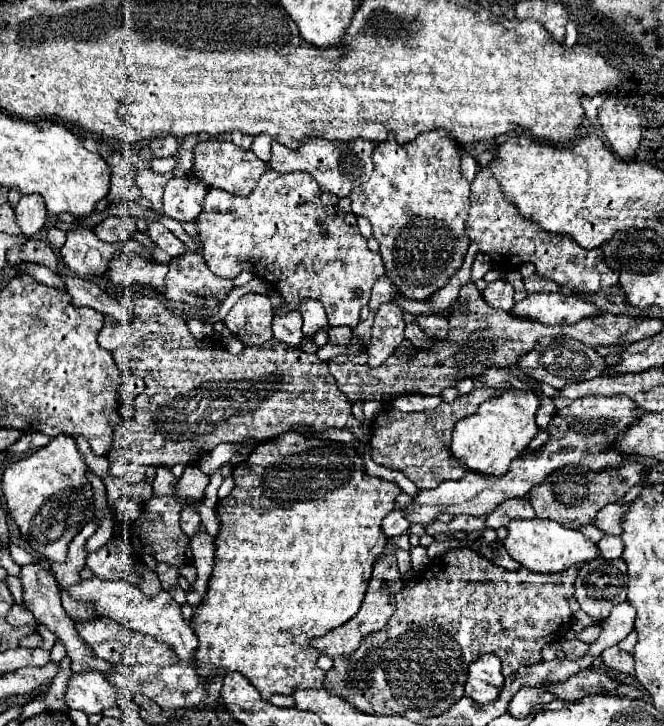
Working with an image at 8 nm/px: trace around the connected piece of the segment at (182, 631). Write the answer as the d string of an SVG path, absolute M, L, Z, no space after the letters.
M92 578L92 580L82 580L80 584L70 588L70 594L74 600L82 602L94 602L96 612L100 616L110 616L112 620L128 626L130 630L136 630L140 634L152 636L158 642L164 642L170 646L170 650L178 656L178 660L186 660L194 664L194 652L198 648L198 640L190 624L182 618L180 606L168 592L160 592L154 598L146 598L136 586L128 584L126 580L102 580L102 578Z

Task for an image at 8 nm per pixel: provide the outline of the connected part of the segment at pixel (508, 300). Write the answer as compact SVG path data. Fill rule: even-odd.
M494 280L494 282L490 282L484 288L482 298L486 300L486 304L490 304L490 308L498 308L498 310L510 310L510 308L514 308L514 288L506 280Z

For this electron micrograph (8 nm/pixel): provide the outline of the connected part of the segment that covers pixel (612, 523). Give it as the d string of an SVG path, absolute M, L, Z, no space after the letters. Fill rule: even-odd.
M608 504L604 506L598 514L596 514L596 520L594 520L594 526L606 534L618 534L620 532L620 518L624 514L624 506L618 506L618 504Z

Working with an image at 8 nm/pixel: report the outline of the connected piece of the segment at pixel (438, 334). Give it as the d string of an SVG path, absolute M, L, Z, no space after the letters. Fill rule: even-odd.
M422 314L416 316L416 324L430 336L430 338L446 338L448 332L448 320L438 314Z

